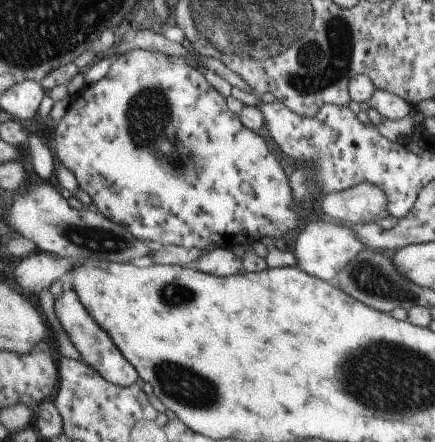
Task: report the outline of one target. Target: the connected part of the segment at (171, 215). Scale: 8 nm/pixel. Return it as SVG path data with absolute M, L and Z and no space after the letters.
M139 48L118 55L109 72L102 79L89 85L85 84L81 91L70 95L68 110L57 122L54 130L55 157L58 157L60 163L74 173L79 187L89 193L97 211L107 219L127 227L137 239L151 241L158 247L176 245L203 250L213 243L216 247L225 249L247 245L247 243L253 244L261 237L279 239L295 231L299 225L303 225L307 221L306 215L311 211L310 208L304 208L301 211L297 209L293 191L289 185L289 176L277 161L277 157L269 151L265 139L241 123L239 115L227 107L226 97L211 86L198 67L186 63L185 58Z

